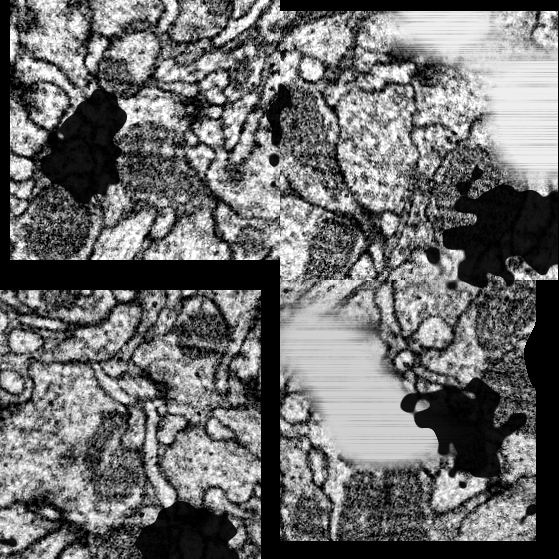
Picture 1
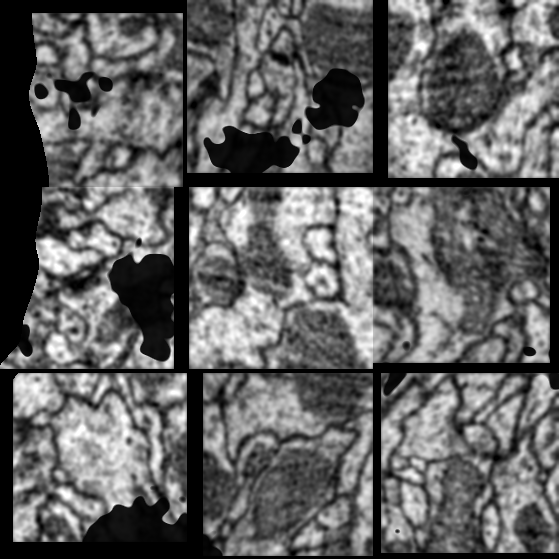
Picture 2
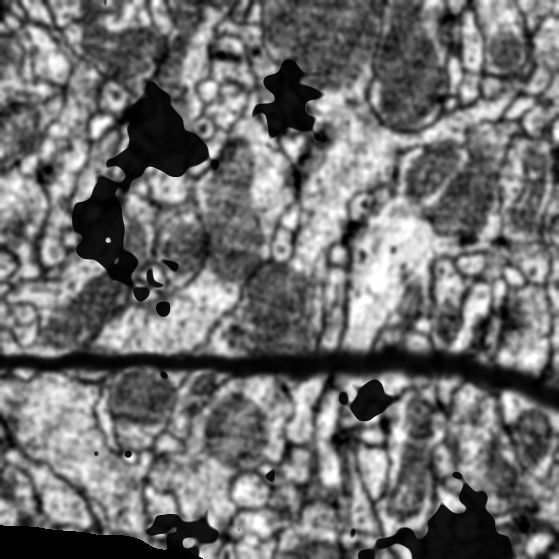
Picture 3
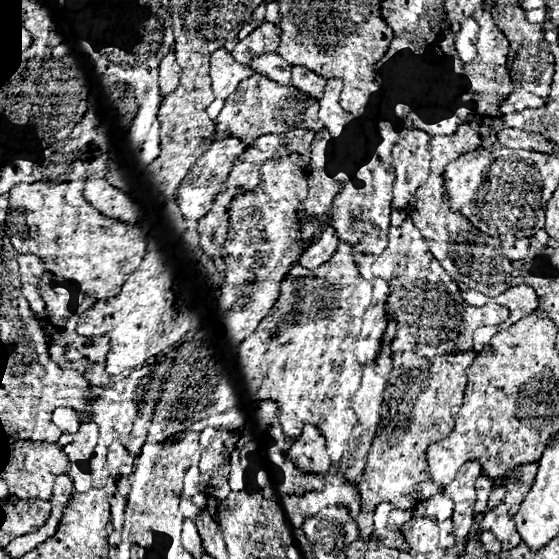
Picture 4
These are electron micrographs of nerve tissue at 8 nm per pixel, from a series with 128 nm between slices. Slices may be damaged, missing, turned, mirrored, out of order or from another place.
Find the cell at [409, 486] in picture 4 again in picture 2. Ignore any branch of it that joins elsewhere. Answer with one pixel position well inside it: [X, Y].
[430, 440]

